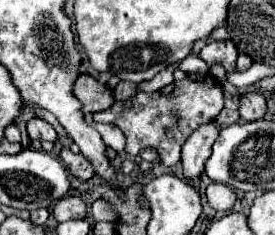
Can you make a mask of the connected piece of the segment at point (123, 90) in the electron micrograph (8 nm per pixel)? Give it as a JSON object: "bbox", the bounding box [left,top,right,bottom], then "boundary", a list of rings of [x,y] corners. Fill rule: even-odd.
{"bbox":[113,82,135,100],"boundary":[[[119,82],[119,86],[113,90],[117,100],[127,100],[135,94],[135,84],[133,82]]]}

